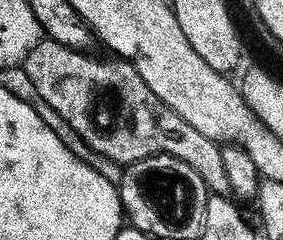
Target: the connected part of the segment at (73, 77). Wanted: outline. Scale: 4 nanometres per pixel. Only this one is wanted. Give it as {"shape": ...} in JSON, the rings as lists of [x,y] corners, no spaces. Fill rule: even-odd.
{"shape":[[[45,40],[39,42],[31,50],[22,69],[30,76],[30,80],[34,80],[34,88],[38,88],[38,96],[42,100],[46,100],[46,104],[50,104],[50,108],[54,108],[54,112],[61,114],[66,120],[66,124],[70,124],[82,136],[87,145],[94,142],[94,148],[100,148],[100,154],[103,150],[112,150],[112,146],[114,146],[114,152],[122,152],[126,155],[124,158],[125,168],[132,165],[133,155],[139,146],[141,150],[139,153],[144,156],[169,154],[171,158],[177,158],[190,164],[190,168],[194,168],[194,172],[198,172],[198,176],[204,178],[204,182],[212,194],[225,196],[232,194],[229,177],[226,176],[226,167],[223,163],[221,143],[202,136],[202,132],[198,132],[198,128],[190,128],[186,124],[186,120],[182,120],[182,116],[174,113],[169,106],[142,104],[142,102],[138,104],[136,92],[144,92],[146,88],[140,88],[144,81],[131,64],[108,60],[108,82],[116,82],[116,86],[120,86],[118,82],[122,80],[124,94],[126,94],[126,98],[130,98],[134,112],[138,112],[138,116],[134,120],[134,128],[132,128],[132,132],[128,128],[124,128],[122,132],[116,132],[114,138],[108,140],[108,144],[102,144],[104,140],[96,140],[96,130],[86,116],[88,114],[86,106],[90,104],[91,92],[94,92],[98,86],[106,84],[106,70],[100,68],[101,59],[96,56],[91,58],[92,56],[91,53],[71,50],[57,42]]]}

